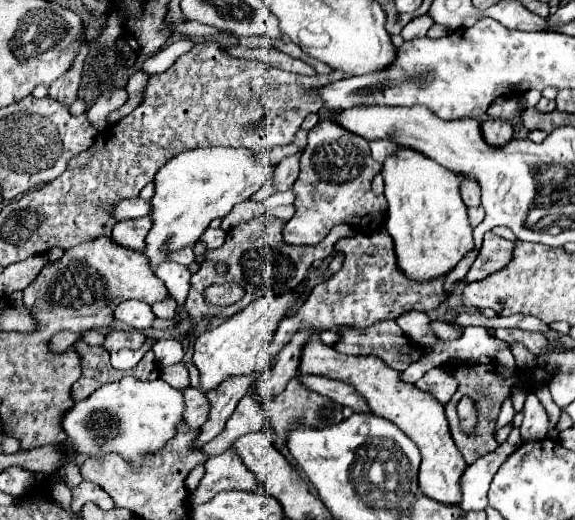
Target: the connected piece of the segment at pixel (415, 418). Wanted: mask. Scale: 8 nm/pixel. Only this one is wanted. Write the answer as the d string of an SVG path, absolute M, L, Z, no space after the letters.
M313 337L313 341L307 341L301 355L299 373L325 375L353 385L365 397L369 409L375 415L393 421L407 437L411 437L417 443L423 459L419 469L419 489L435 501L461 503L459 477L465 471L467 463L451 437L443 405L431 393L421 391L415 383L401 381L401 373L387 367L379 357L343 355L343 353L337 353L333 347L325 345L319 337Z

